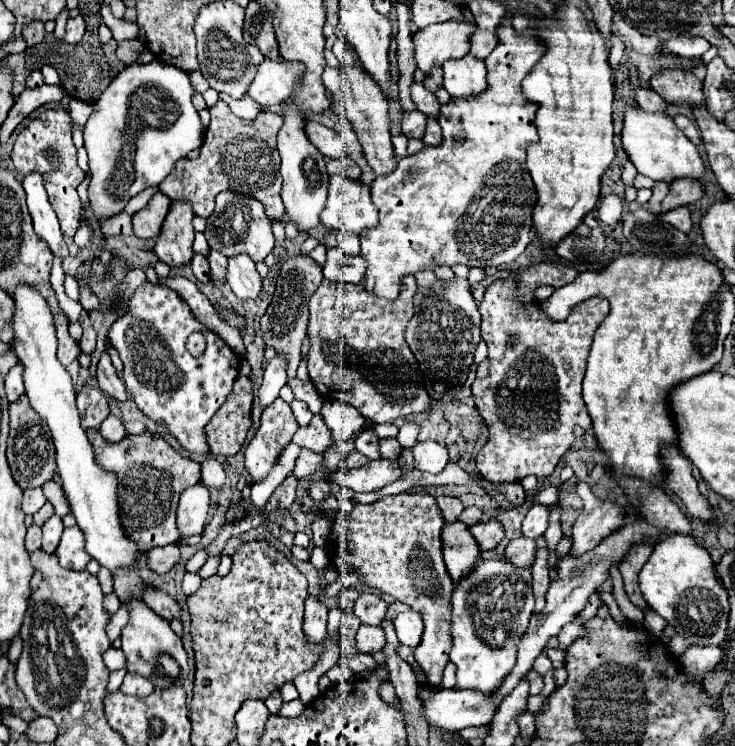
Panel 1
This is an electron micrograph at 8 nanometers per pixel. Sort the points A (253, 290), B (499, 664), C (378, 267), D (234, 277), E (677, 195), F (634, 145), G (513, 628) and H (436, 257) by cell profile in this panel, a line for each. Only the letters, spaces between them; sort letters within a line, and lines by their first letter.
A D
B G
C H
E
F

